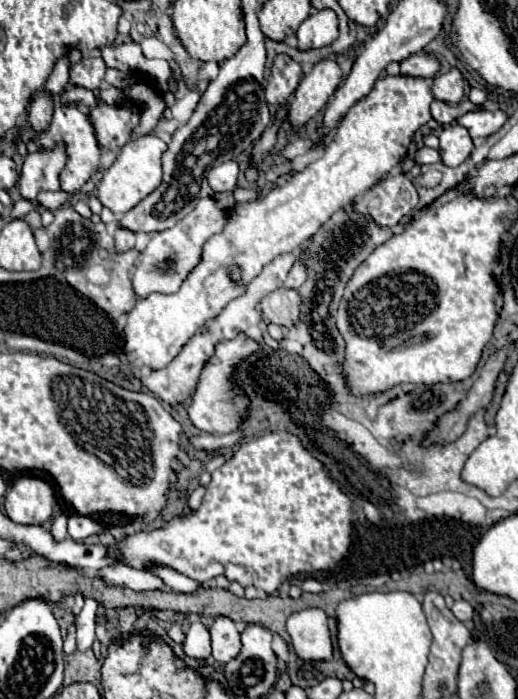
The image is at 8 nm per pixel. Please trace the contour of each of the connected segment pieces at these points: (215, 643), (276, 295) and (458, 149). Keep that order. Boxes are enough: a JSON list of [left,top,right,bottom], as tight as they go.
[[210,616,242,664],[260,288,300,330],[438,124,474,166]]

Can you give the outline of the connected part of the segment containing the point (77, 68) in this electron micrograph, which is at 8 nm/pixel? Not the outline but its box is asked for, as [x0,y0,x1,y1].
[70,56,106,90]

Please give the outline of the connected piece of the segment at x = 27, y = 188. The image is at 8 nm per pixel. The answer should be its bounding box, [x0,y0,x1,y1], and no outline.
[20,144,68,200]

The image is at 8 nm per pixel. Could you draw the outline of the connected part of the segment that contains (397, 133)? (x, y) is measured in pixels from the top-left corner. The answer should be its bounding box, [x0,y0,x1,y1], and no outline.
[124,76,432,368]

